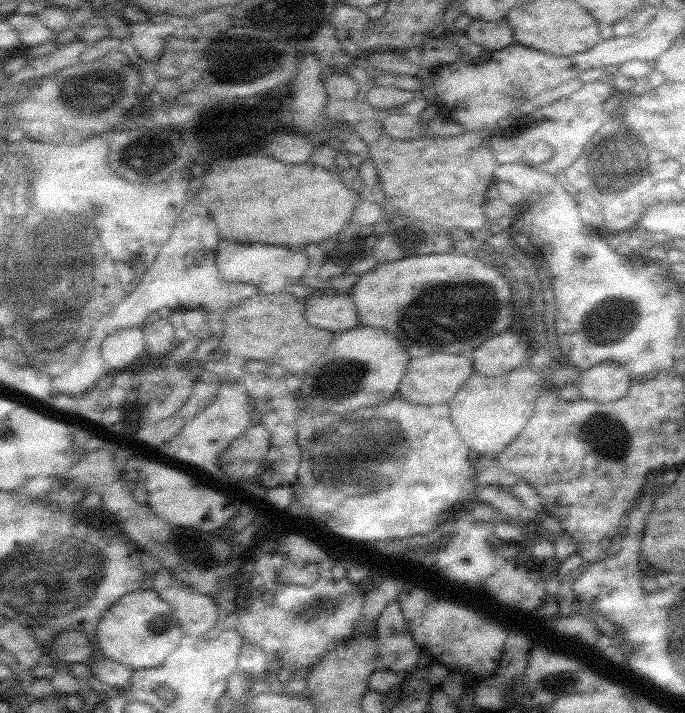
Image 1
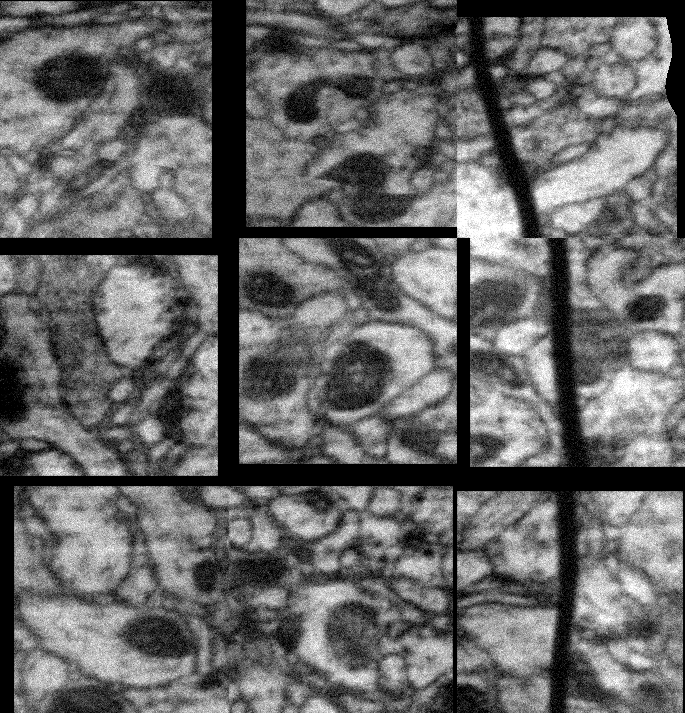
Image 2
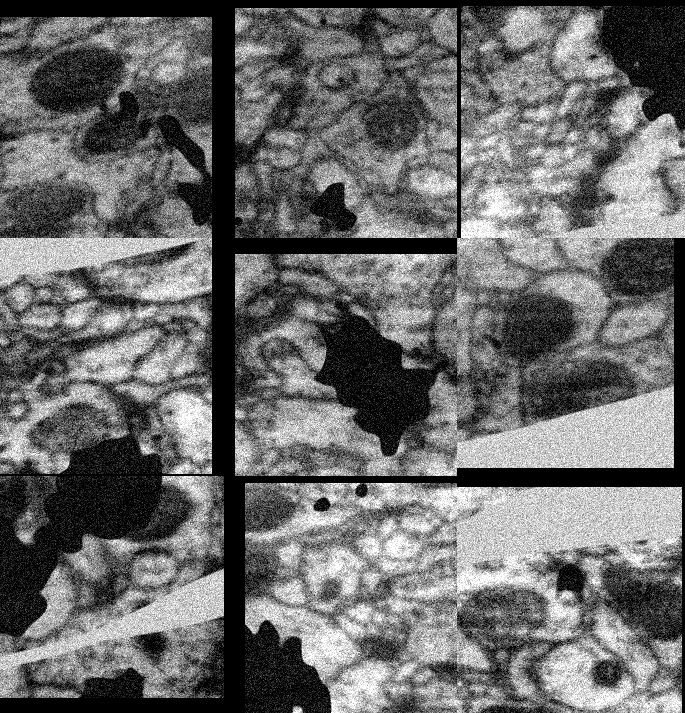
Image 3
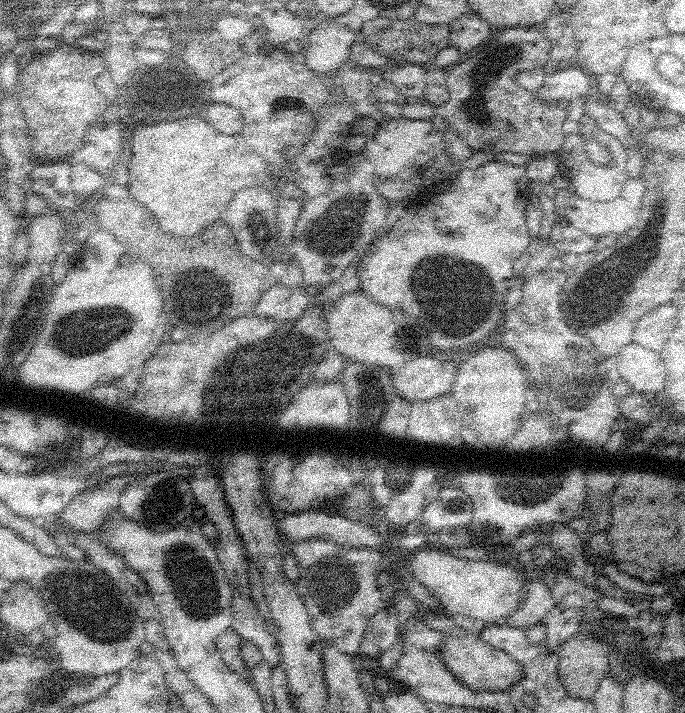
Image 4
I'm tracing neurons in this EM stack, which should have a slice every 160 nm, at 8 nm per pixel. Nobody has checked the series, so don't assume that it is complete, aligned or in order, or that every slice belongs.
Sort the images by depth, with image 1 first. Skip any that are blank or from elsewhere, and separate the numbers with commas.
1, 3, 2, 4

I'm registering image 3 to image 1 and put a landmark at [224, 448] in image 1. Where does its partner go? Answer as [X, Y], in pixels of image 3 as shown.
[684, 159]

